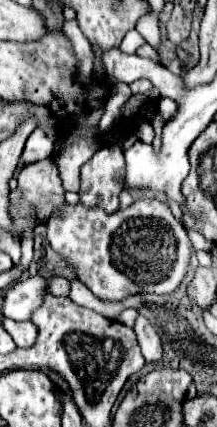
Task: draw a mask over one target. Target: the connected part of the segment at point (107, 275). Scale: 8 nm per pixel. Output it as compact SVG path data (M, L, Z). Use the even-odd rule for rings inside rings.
M143 198L133 202L129 208L107 214L103 208L87 208L81 202L61 204L47 222L47 240L51 248L73 266L77 280L81 280L97 298L109 302L121 302L127 296L143 292L143 286L155 284L181 284L189 270L193 256L193 244L183 224L173 216L167 204L155 198Z

